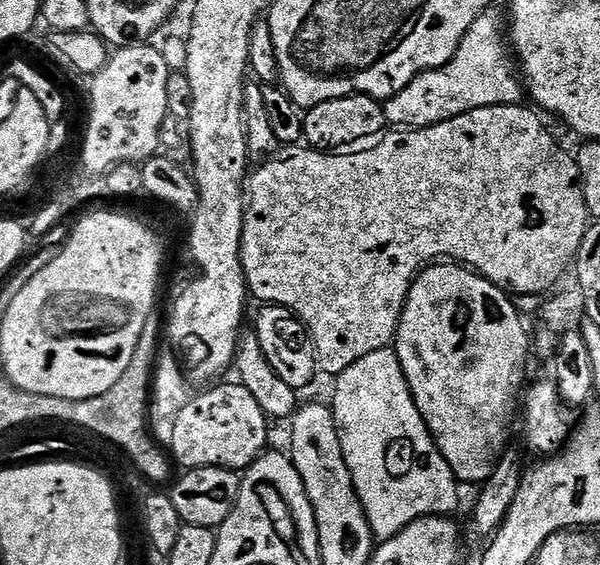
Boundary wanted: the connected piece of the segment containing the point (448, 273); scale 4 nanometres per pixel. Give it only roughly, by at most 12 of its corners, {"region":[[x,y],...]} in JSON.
{"region":[[434,262],[395,351],[439,454],[481,486],[531,336],[501,288]]}

